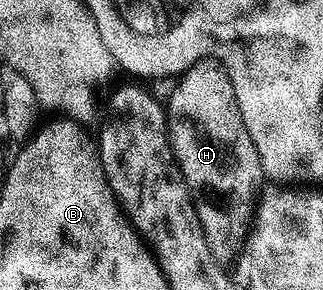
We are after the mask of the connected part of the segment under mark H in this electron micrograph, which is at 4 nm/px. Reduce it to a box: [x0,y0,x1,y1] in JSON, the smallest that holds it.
[165,59,265,265]

